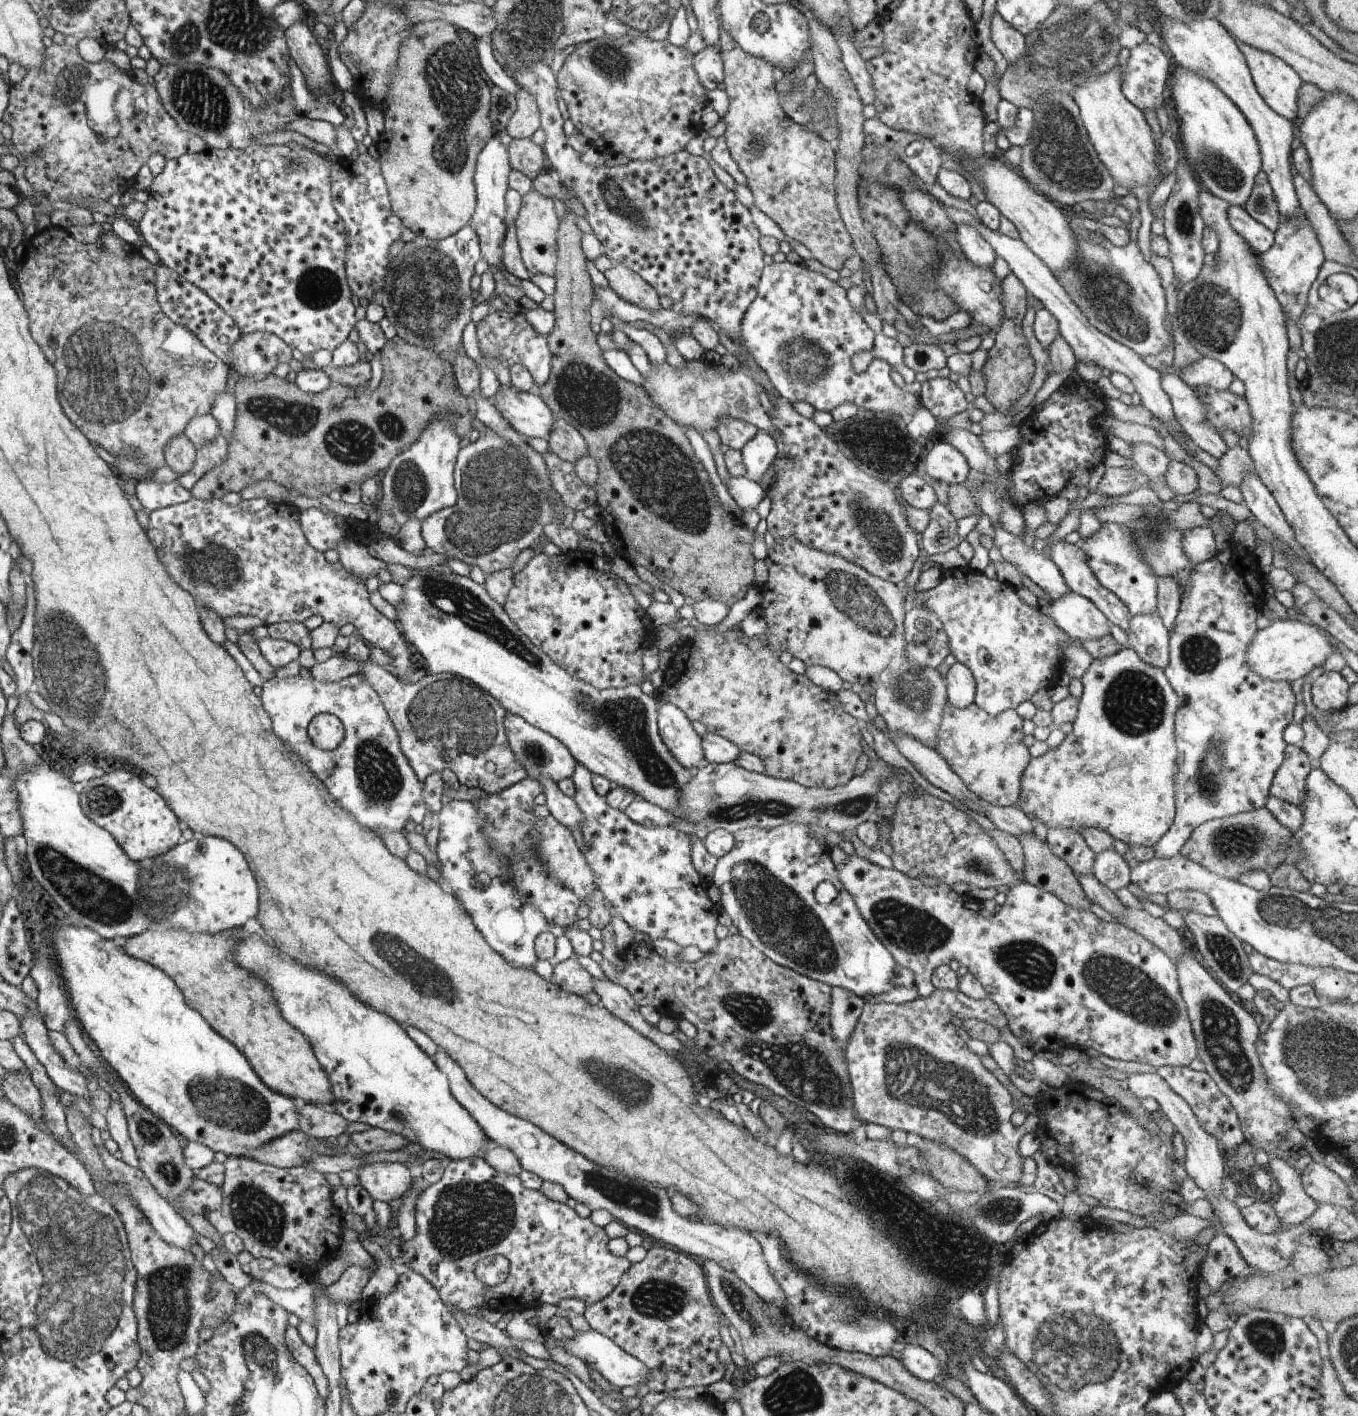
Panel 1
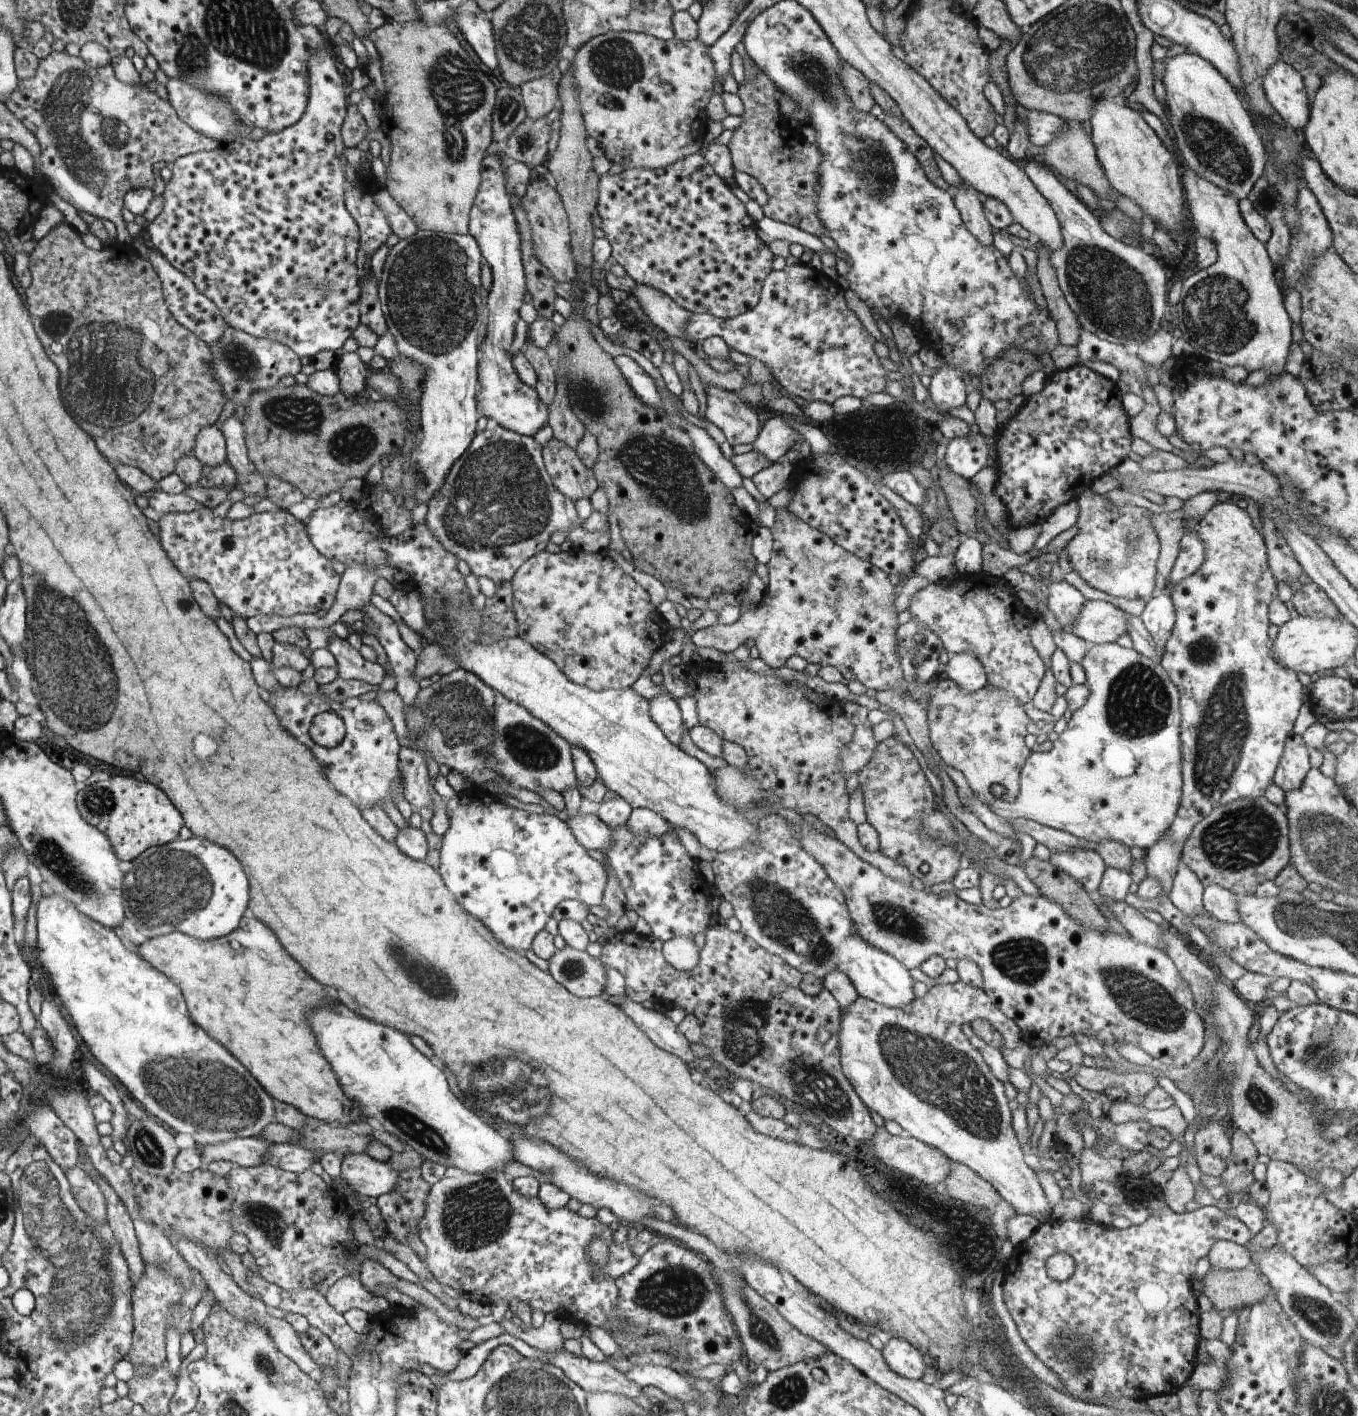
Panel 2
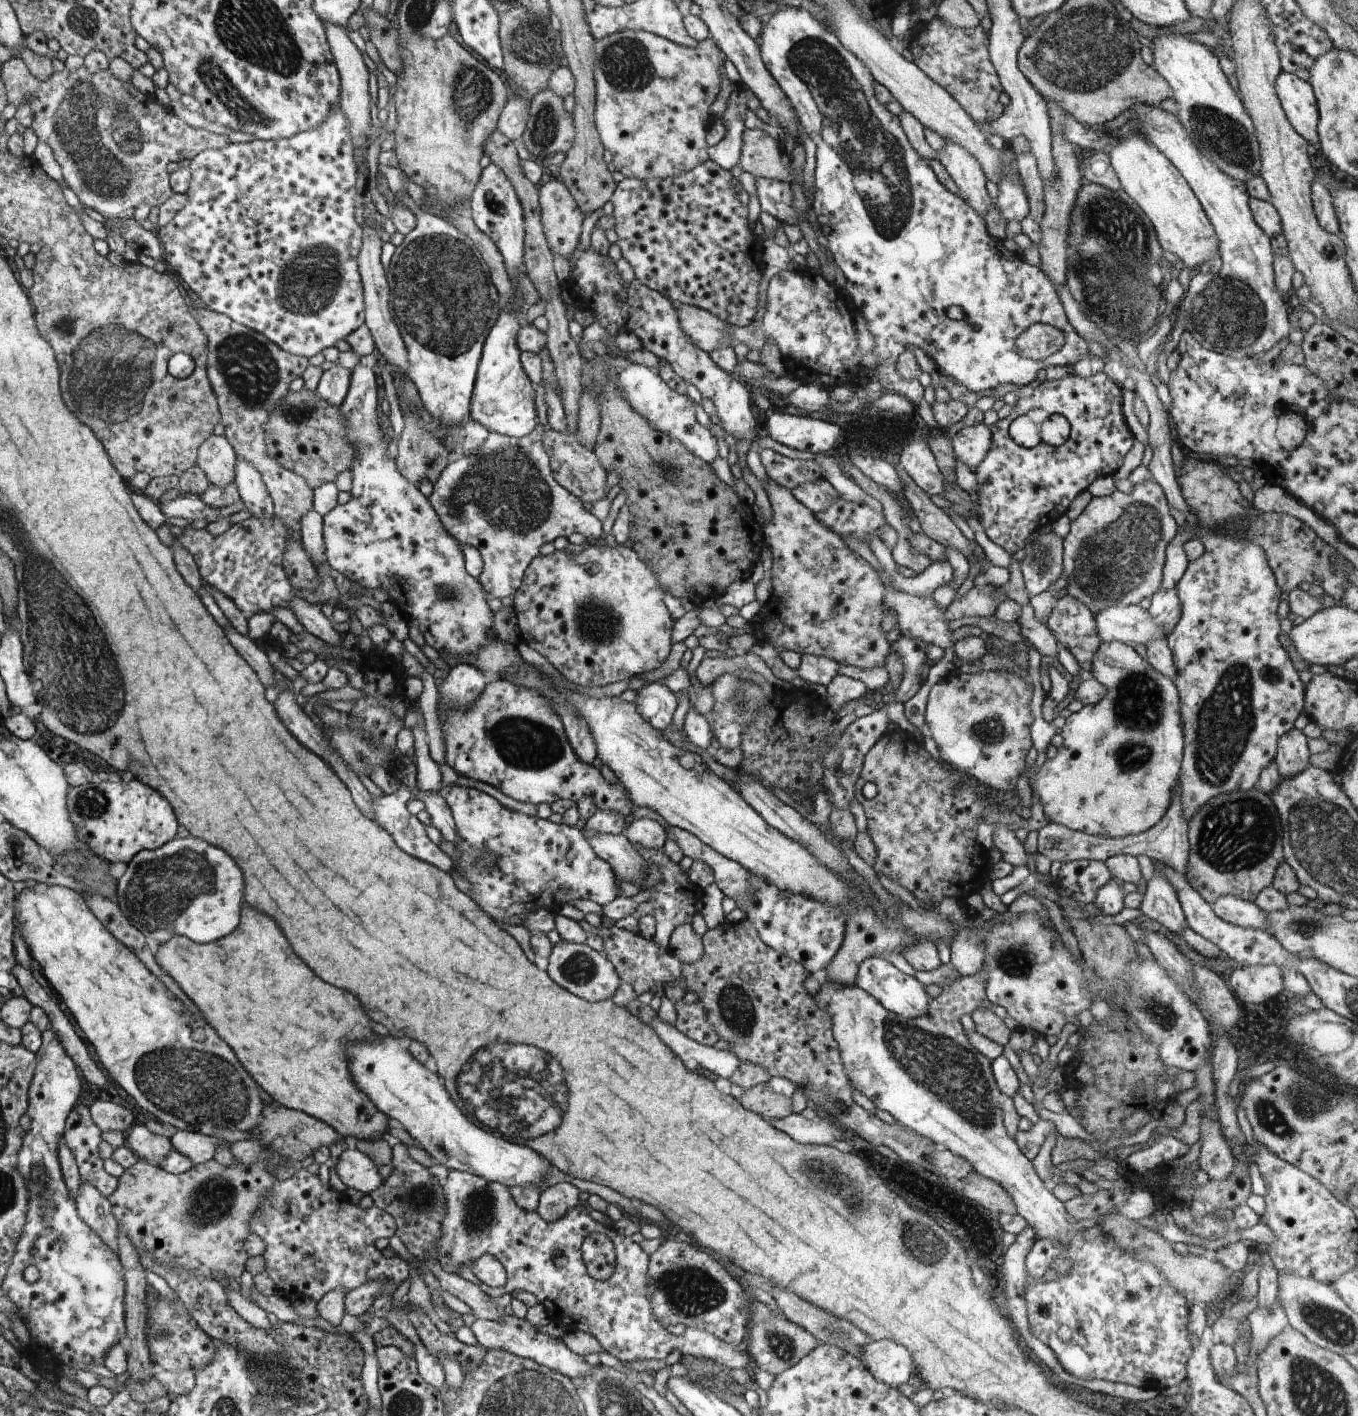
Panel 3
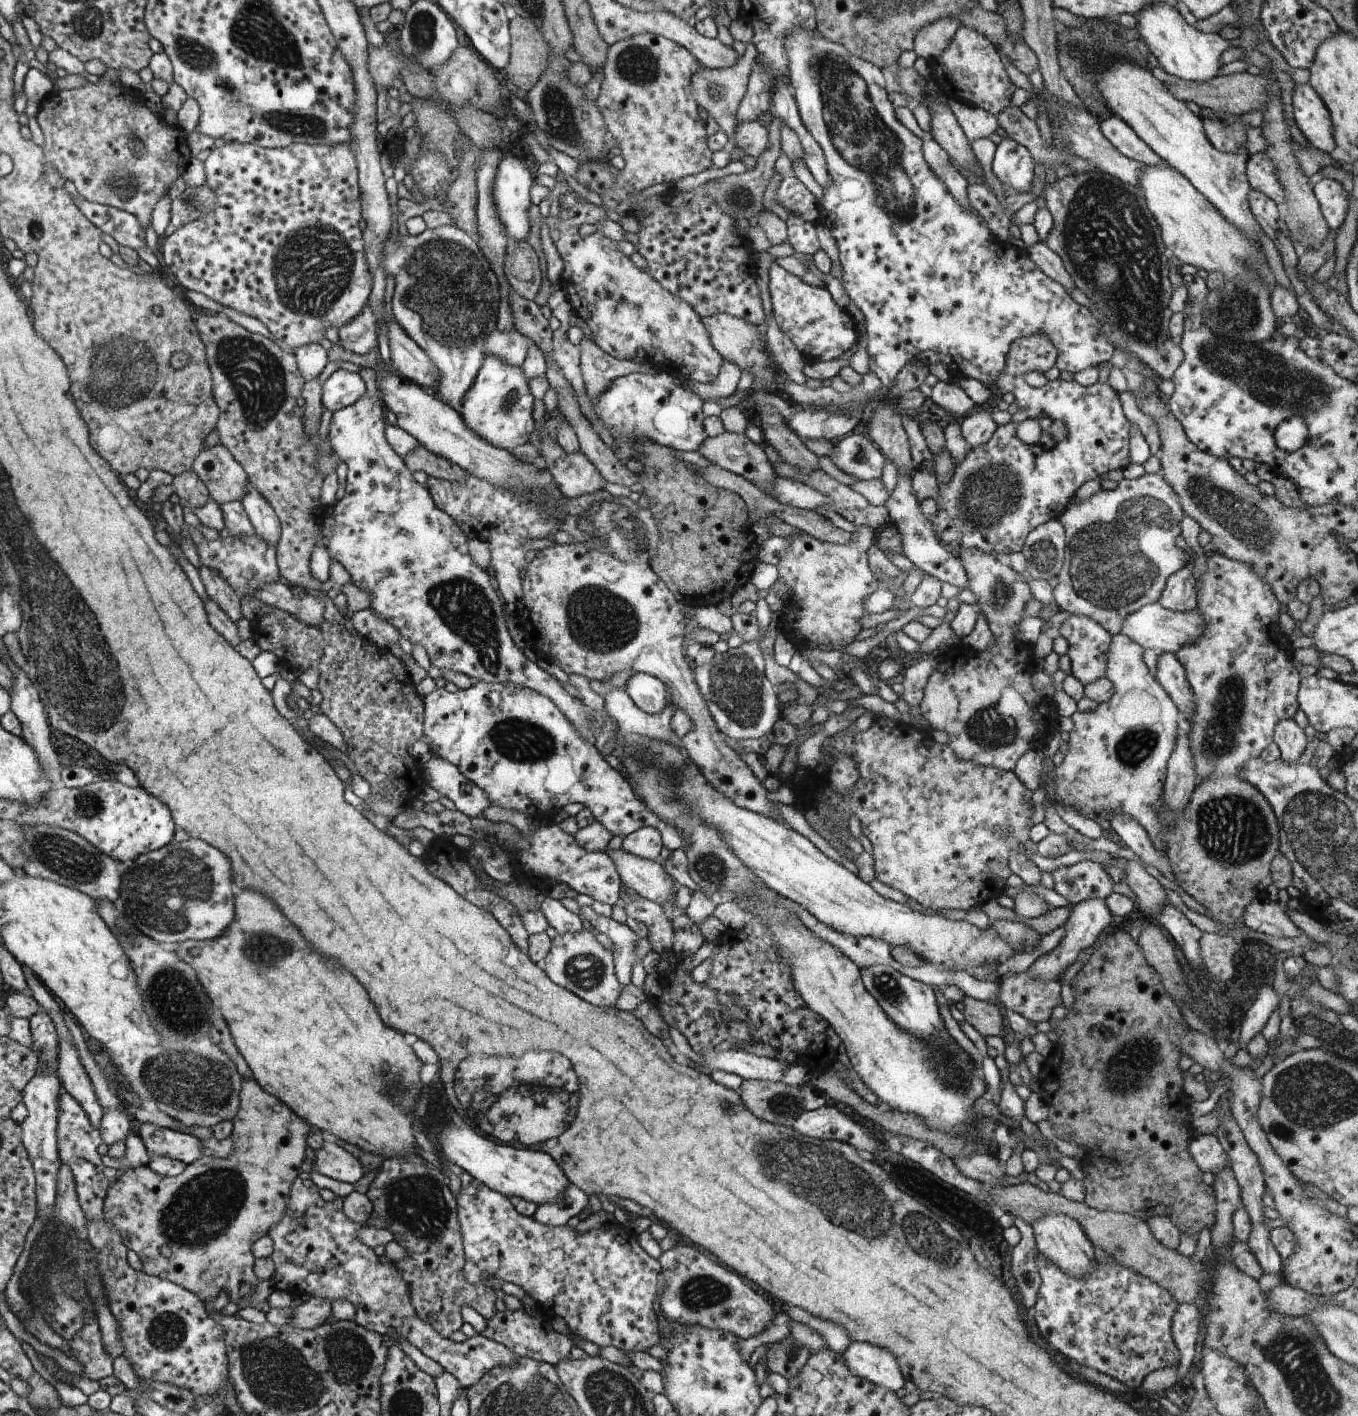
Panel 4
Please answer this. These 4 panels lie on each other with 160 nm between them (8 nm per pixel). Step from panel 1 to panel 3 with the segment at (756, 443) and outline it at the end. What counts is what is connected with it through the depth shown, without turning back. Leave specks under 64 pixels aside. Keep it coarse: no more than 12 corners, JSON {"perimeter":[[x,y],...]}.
{"perimeter":[[776,411],[772,440],[813,453],[833,451],[842,430]]}

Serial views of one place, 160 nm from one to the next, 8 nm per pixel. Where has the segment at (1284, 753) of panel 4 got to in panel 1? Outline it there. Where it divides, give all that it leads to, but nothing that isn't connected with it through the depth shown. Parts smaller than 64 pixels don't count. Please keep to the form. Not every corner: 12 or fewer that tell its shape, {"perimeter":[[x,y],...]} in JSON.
{"perimeter":[[1288,744],[1269,796],[1301,807],[1311,766]]}

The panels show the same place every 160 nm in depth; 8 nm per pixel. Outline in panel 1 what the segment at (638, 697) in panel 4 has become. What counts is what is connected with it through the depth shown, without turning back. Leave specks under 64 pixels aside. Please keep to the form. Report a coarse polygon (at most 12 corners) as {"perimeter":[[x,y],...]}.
{"perimeter":[[660,703],[657,728],[686,770],[704,759],[702,738],[686,714]]}

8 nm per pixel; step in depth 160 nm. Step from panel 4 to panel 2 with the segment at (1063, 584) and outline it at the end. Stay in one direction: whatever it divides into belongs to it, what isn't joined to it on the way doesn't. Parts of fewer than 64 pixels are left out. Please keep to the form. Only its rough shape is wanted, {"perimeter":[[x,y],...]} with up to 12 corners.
{"perimeter":[[1084,489],[1069,561],[1088,585],[1148,602],[1151,512]]}

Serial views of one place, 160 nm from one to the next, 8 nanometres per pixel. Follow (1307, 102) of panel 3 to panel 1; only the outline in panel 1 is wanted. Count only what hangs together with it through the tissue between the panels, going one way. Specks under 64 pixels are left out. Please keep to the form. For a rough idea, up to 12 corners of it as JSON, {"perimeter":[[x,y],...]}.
{"perimeter":[[1238,40],[1256,89],[1274,112],[1300,114],[1303,83],[1290,64]]}

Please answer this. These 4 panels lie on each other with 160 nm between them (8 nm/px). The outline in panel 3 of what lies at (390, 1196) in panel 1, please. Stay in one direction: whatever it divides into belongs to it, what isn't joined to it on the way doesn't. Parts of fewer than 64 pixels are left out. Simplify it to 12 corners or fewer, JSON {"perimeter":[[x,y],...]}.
{"perimeter":[[357,1148],[341,1153],[336,1172],[347,1188],[369,1195],[383,1183]]}

